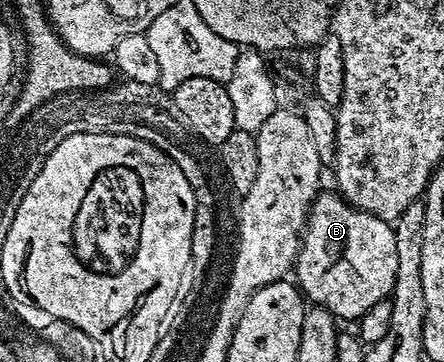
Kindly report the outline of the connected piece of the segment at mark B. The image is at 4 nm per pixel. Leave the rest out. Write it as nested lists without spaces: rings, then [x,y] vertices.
[[[333,188],[322,189],[313,199],[309,216],[305,220],[303,245],[295,263],[299,289],[312,305],[331,311],[333,317],[338,320],[344,320],[344,318],[360,320],[363,312],[367,312],[367,308],[372,308],[375,304],[379,304],[379,300],[392,295],[396,262],[395,232],[390,223],[383,221],[379,216],[350,206]]]

